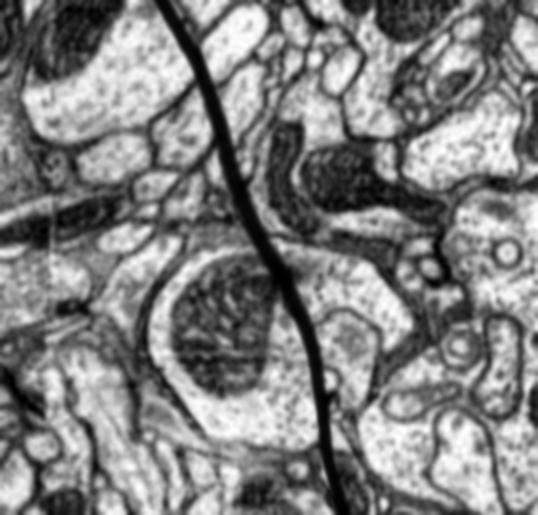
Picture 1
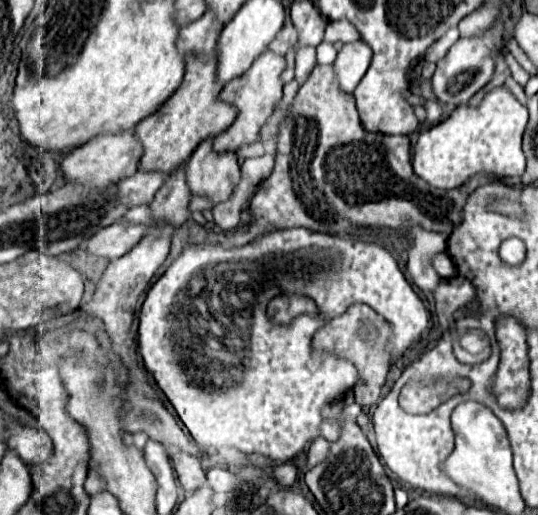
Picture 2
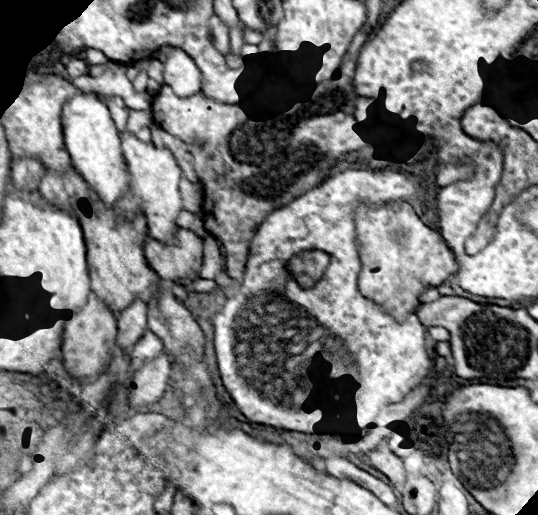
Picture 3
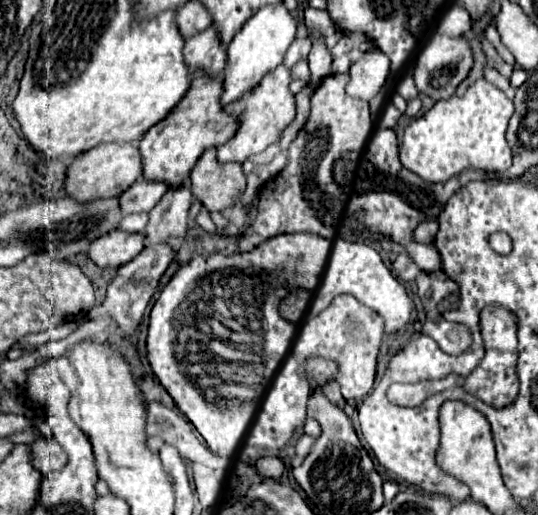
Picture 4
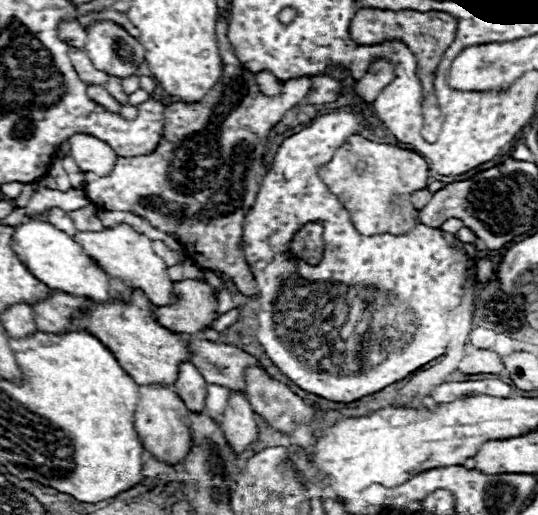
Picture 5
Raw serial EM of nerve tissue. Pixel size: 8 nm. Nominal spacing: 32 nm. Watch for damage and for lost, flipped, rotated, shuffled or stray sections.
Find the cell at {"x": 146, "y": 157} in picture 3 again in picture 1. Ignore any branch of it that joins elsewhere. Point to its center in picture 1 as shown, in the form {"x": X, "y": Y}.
{"x": 238, "y": 105}

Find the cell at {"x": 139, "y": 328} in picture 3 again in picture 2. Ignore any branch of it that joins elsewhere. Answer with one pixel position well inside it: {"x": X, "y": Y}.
{"x": 140, "y": 189}

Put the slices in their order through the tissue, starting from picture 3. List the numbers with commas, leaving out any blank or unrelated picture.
3, 5, 4, 1, 2

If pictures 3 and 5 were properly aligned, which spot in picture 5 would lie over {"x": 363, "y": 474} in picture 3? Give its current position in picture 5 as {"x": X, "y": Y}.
{"x": 468, "y": 385}

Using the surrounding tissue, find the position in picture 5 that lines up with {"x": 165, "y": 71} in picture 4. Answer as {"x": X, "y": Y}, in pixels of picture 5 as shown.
{"x": 65, "y": 348}

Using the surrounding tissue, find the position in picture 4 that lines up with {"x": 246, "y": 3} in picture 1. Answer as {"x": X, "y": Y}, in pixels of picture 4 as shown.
{"x": 273, "y": 4}

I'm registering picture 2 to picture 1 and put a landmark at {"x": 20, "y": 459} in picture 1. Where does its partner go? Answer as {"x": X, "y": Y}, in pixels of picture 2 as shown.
{"x": 14, "y": 461}

